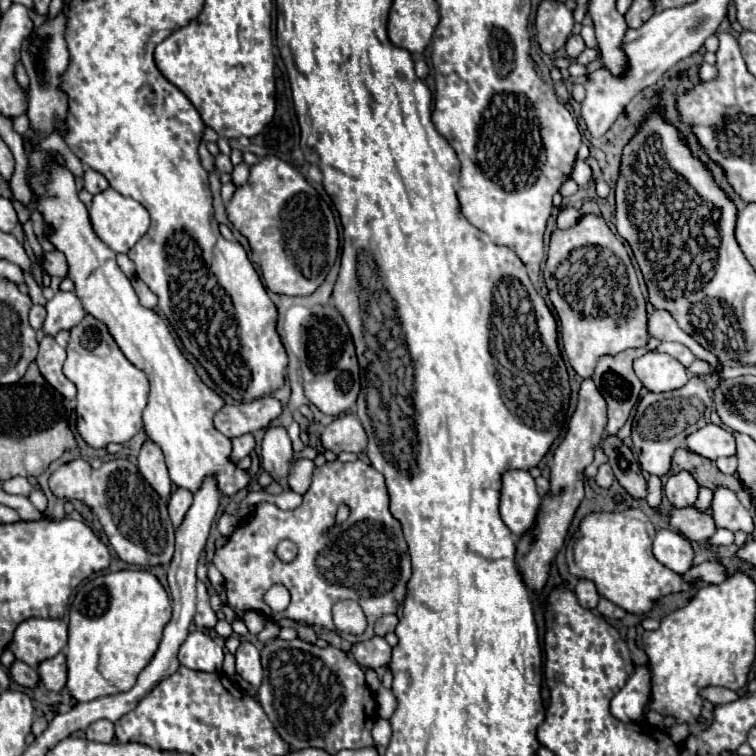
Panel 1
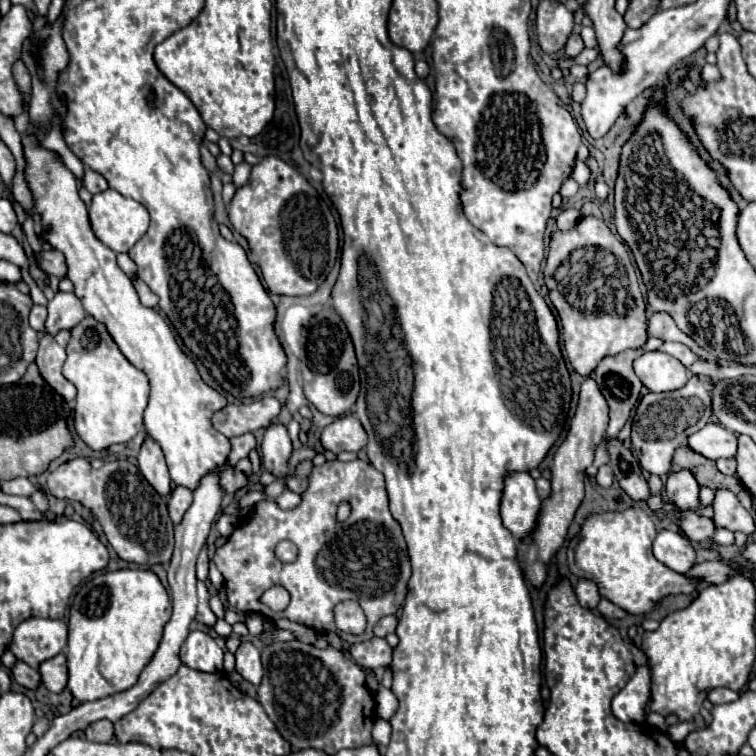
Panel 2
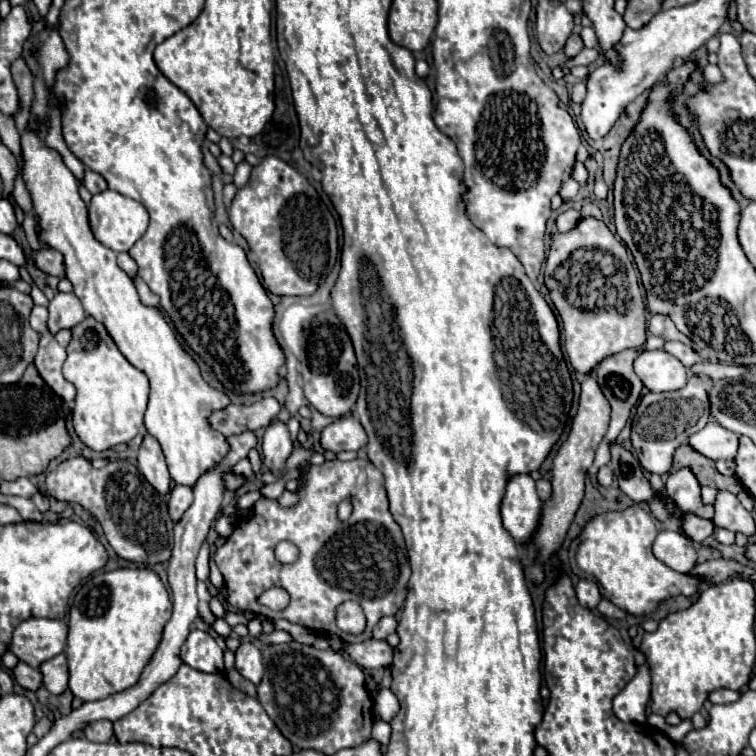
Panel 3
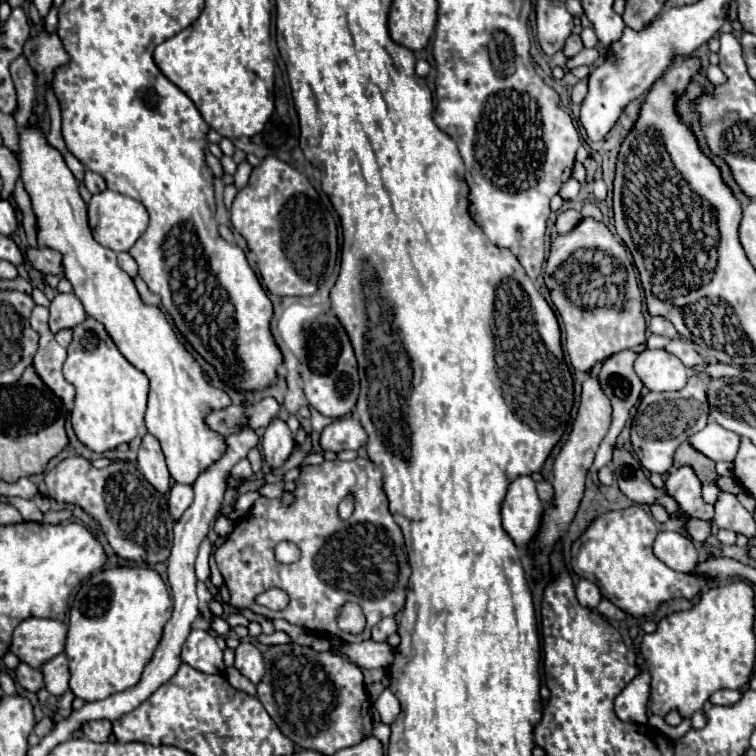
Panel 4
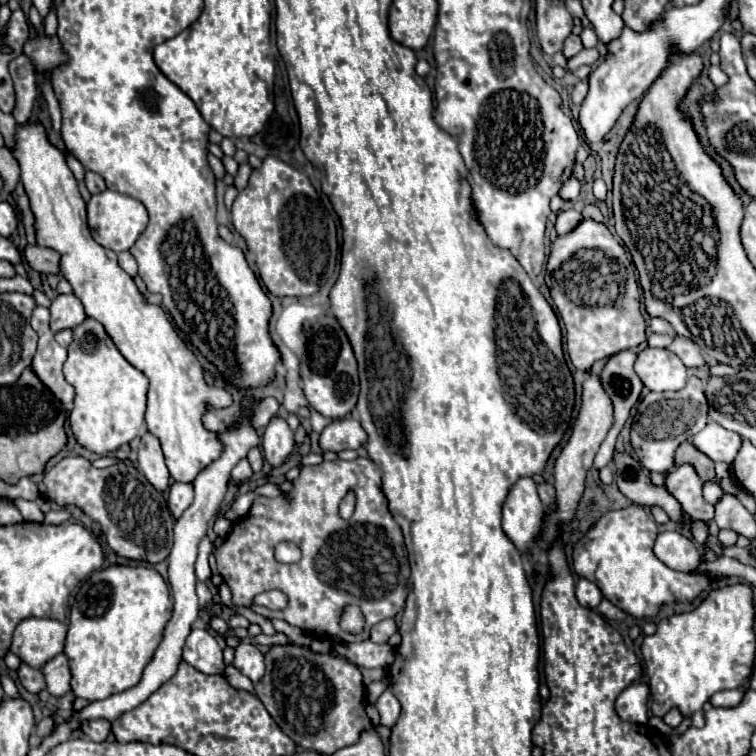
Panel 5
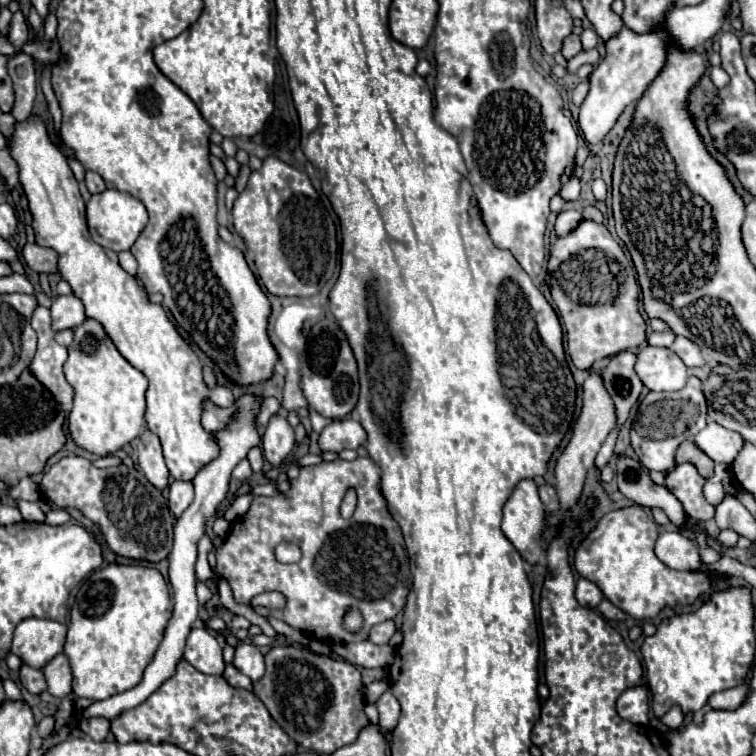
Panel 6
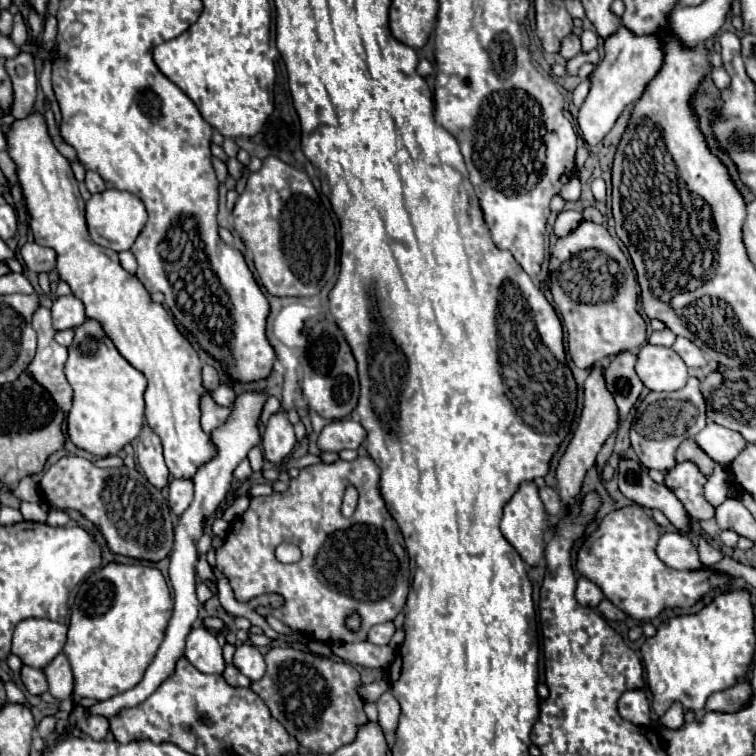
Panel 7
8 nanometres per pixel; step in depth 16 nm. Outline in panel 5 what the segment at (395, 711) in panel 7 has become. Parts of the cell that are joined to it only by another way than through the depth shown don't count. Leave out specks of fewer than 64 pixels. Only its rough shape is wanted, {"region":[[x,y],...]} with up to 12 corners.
{"region":[[384,690],[374,706],[380,722],[390,728],[400,714],[400,702]]}

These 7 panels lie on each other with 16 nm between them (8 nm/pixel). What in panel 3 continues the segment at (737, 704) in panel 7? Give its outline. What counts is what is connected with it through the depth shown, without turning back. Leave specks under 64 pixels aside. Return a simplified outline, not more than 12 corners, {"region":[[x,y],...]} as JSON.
{"region":[[718,688],[708,694],[712,704],[730,704],[740,698],[740,692]]}

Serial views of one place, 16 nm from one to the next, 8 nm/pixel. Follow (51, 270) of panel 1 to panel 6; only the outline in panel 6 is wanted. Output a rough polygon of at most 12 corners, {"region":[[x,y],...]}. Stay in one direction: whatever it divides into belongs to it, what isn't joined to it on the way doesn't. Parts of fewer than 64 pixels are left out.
{"region":[[38,244],[22,248],[36,272],[58,272],[58,252]]}

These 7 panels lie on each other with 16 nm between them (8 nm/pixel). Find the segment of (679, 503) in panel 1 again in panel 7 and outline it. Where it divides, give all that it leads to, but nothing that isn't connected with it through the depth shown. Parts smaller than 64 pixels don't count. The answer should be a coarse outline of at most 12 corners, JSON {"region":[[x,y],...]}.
{"region":[[692,462],[676,464],[664,484],[692,520],[710,520],[714,508],[706,478]]}

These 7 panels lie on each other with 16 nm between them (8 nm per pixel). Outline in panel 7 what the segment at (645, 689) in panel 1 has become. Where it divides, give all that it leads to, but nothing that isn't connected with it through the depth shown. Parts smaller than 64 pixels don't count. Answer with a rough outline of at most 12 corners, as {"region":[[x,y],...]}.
{"region":[[644,688],[628,690],[618,700],[624,720],[648,726],[650,706]]}

